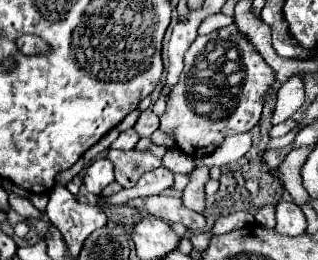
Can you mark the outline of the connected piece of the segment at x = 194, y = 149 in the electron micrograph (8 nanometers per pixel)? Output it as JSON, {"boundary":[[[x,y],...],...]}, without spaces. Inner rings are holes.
{"boundary":[[[236,25],[216,29],[208,35],[198,35],[196,41],[186,51],[180,83],[172,89],[168,107],[166,107],[164,115],[160,117],[160,131],[162,133],[168,131],[174,137],[176,147],[190,157],[210,155],[226,137],[246,133],[258,123],[262,105],[264,105],[262,97],[264,97],[266,89],[270,87],[272,79],[274,79],[272,69],[266,65],[262,55],[256,51],[256,47],[250,43],[250,39],[244,33],[240,33],[240,29]]]}

